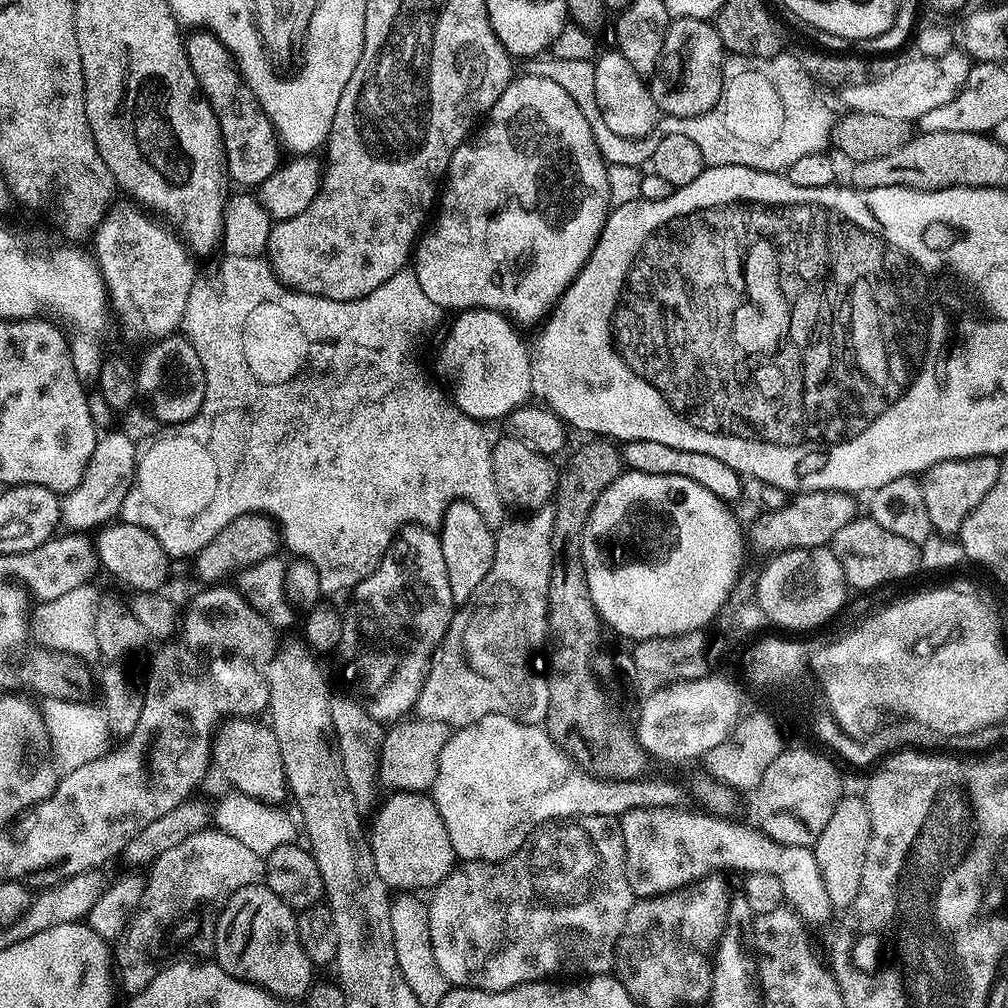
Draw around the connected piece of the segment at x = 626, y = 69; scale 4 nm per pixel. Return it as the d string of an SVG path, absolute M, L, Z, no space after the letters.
M611 50L603 56L603 54L595 57L594 63L596 69L592 75L592 94L596 102L597 108L600 110L600 121L610 130L614 130L614 134L618 134L627 140L643 140L651 137L651 132L656 128L656 116L658 117L658 109L654 98L652 97L652 89L646 83L645 77L638 74L638 70L634 70L634 66L630 66L630 62L626 62L626 58L618 50Z

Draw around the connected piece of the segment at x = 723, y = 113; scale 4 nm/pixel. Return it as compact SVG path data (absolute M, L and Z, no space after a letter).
M781 54L776 57L756 57L729 55L724 62L724 89L720 95L720 100L714 106L714 110L710 110L701 116L694 116L688 119L677 119L674 124L675 131L686 134L686 138L690 138L694 142L694 146L698 146L698 150L702 150L702 158L705 165L717 168L718 166L746 166L753 168L759 172L779 172L783 173L794 162L798 162L798 158L803 158L806 154L814 154L815 152L823 152L834 140L834 116L828 109L828 104L822 97L816 93L818 89L817 81L813 80L812 76L802 66L799 55Z

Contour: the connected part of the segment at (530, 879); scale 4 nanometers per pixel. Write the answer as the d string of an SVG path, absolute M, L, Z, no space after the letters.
M574 816L566 820L550 820L535 828L527 838L505 860L465 860L453 867L451 874L441 884L431 889L432 901L427 901L428 929L434 950L434 962L447 978L449 985L457 988L477 988L487 992L501 992L532 980L552 978L555 972L580 972L585 977L608 974L614 968L616 942L624 933L628 915L634 903L630 882L626 878L624 865L624 839L619 819L615 816Z

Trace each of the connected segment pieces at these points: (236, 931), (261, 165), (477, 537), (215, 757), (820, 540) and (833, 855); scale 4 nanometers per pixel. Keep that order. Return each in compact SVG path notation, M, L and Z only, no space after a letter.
M264 882L240 888L228 897L216 917L214 963L226 974L238 978L247 984L264 989L269 995L285 1002L299 1001L308 995L308 989L314 983L314 966L306 958L296 934L297 913L267 888Z
M206 30L192 35L194 36L187 37L184 49L196 81L200 84L200 90L218 118L218 126L224 139L226 171L235 183L237 180L240 184L259 186L281 166L282 141L270 118L254 98L250 86L246 86L240 69L236 67L236 59L227 46Z
M455 500L444 511L438 535L442 546L442 558L446 558L446 578L450 578L450 594L458 602L472 597L472 592L482 586L482 578L490 574L490 566L494 566L494 550L496 538L494 530L486 526L482 514L478 514L475 506L469 500Z
M251 717L225 719L211 737L210 760L225 783L230 788L234 787L231 789L239 795L252 796L265 802L280 802L288 792L288 783L284 777L277 738L269 725L258 723L260 722Z
M801 492L793 495L780 509L765 511L752 525L747 525L746 540L756 552L788 552L792 548L823 548L831 545L834 534L842 530L851 520L857 519L857 497L850 492Z
M841 799L840 805L830 814L830 822L826 822L826 830L818 834L814 851L818 870L822 876L822 882L826 888L826 894L833 902L848 899L855 901L858 891L857 884L862 878L862 866L864 865L864 848L870 838L870 820L868 807L863 799Z

